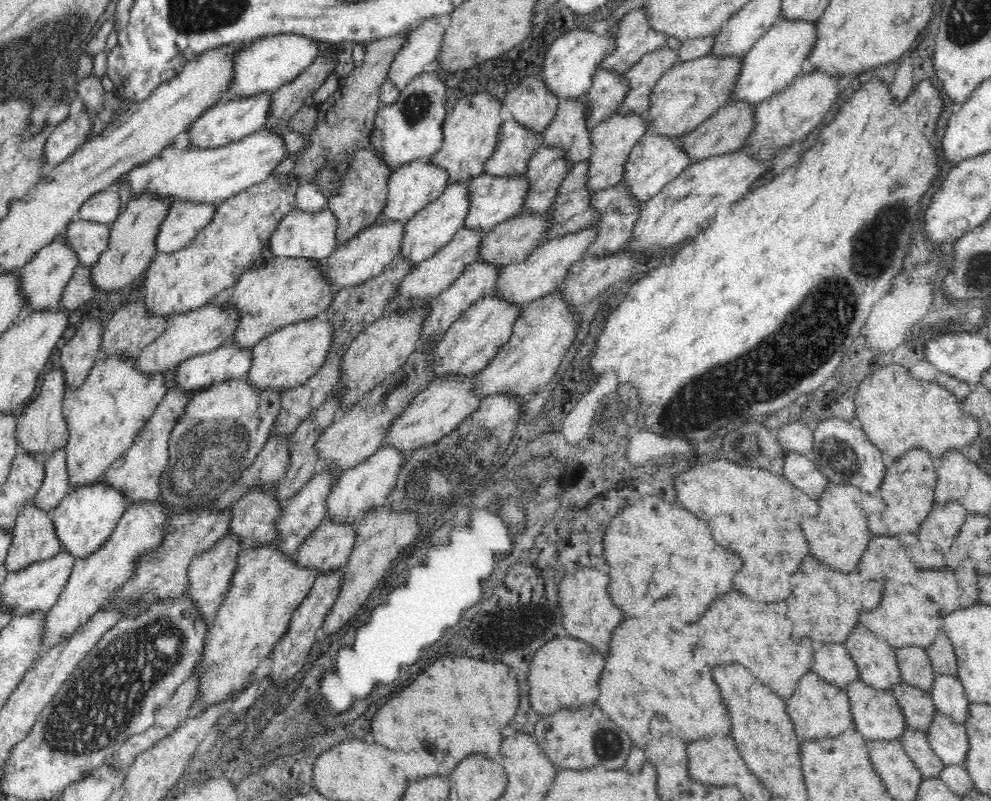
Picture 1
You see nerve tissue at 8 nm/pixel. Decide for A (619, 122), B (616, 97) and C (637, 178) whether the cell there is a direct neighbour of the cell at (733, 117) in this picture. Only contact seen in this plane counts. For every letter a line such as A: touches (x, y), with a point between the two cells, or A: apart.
A: apart
B: apart
C: touches (684, 150)

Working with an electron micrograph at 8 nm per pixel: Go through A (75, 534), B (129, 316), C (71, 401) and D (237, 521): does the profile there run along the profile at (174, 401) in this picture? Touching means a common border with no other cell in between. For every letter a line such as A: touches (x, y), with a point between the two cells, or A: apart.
A: touches (116, 490)
B: apart
C: touches (137, 433)
D: apart

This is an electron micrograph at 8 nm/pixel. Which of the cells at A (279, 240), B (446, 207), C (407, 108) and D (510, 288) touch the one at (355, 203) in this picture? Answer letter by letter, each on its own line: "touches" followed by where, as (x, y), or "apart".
A: touches (336, 221)
B: apart
C: touches (381, 157)
D: apart

